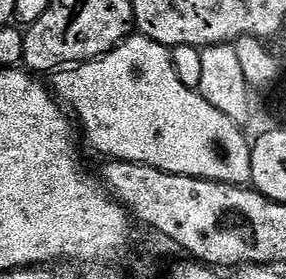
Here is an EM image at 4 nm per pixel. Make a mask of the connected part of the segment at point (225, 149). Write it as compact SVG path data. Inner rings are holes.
M129 35L106 55L53 72L50 88L65 106L71 109L72 105L71 112L82 130L83 140L85 137L101 153L101 158L133 161L158 171L221 181L227 185L247 186L251 182L252 146L249 138L244 138L245 130L217 107L212 107L200 92L186 87L178 79L168 46L154 43L154 39Z

